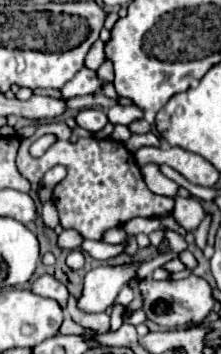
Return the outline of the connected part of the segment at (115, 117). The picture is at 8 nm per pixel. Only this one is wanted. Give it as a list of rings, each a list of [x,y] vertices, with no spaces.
[[[116,104],[116,106],[108,108],[106,116],[112,124],[130,124],[134,120],[140,120],[144,116],[144,112],[132,104]]]

